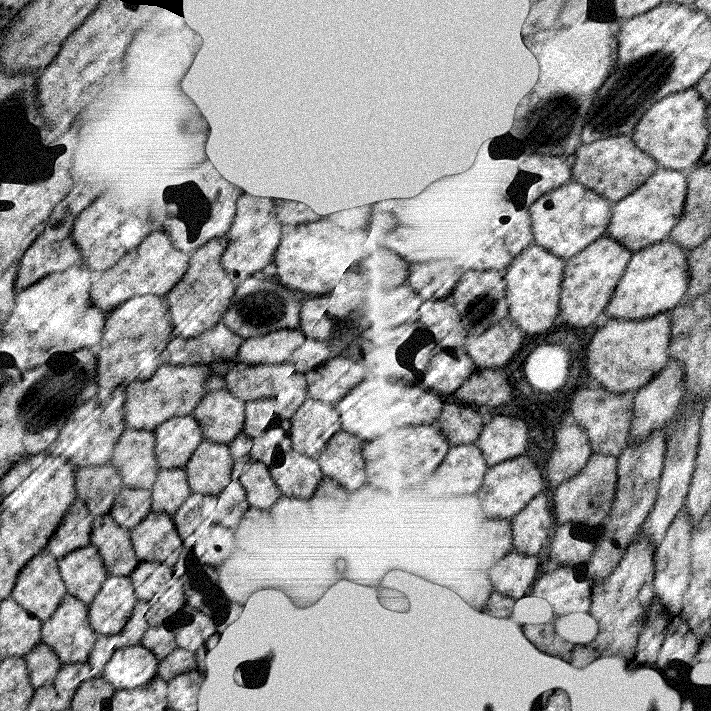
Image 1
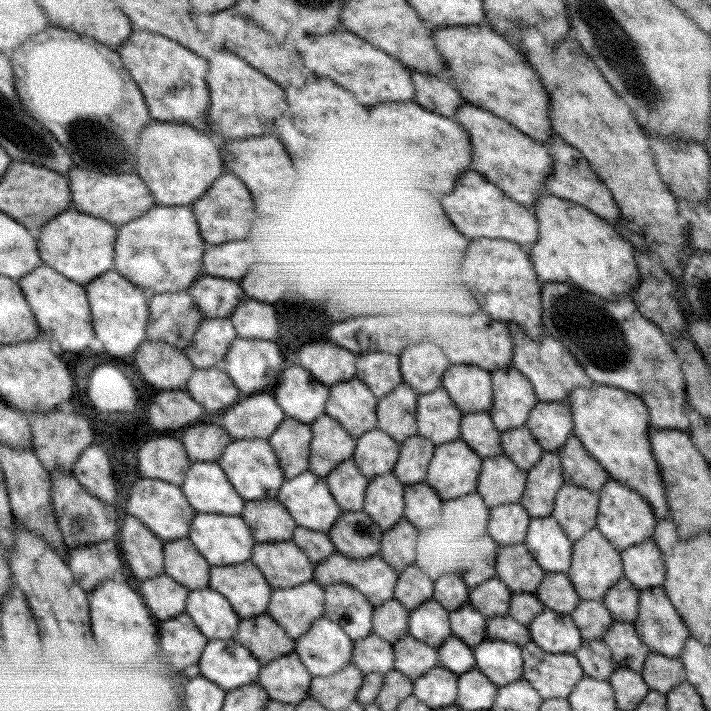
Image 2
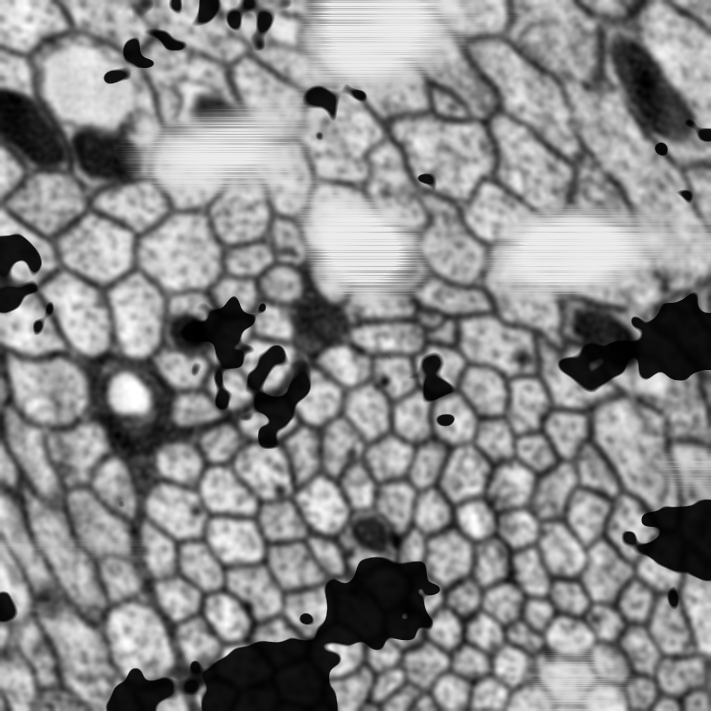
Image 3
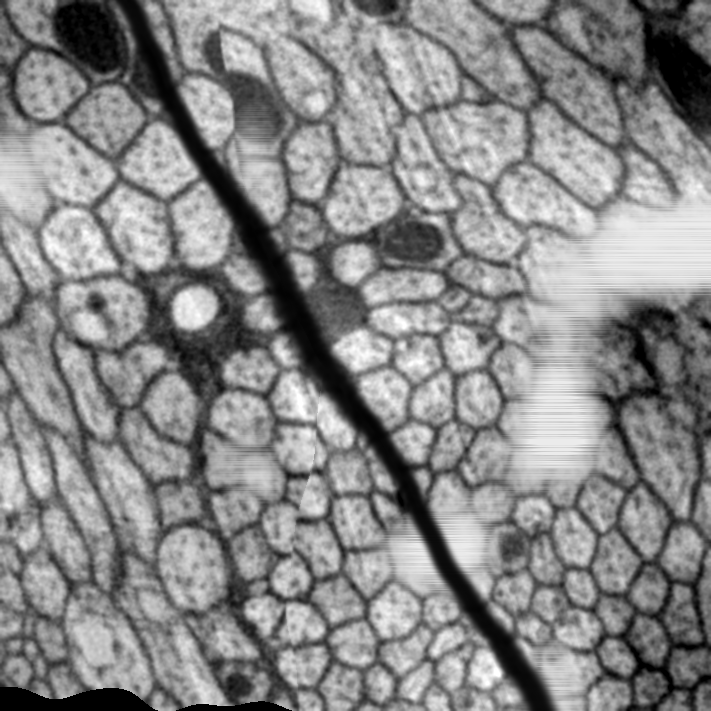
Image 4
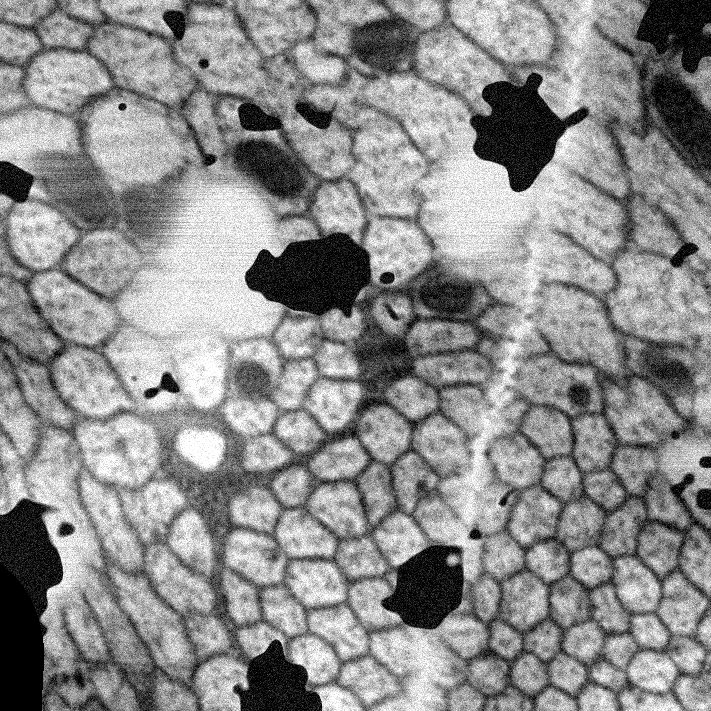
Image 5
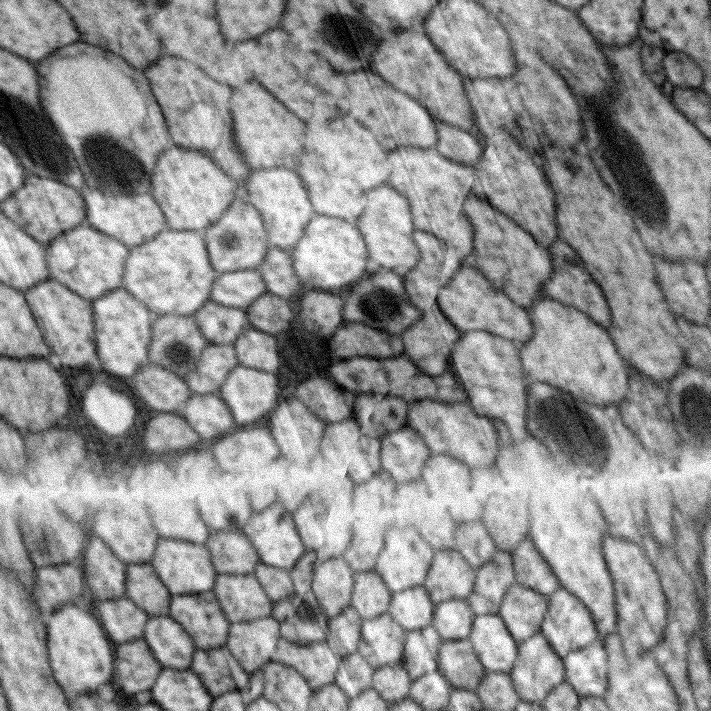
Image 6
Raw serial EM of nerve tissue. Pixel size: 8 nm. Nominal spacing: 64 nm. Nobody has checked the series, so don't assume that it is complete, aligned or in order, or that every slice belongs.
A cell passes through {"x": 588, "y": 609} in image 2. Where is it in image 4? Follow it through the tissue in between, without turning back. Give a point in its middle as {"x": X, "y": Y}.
{"x": 616, "y": 613}

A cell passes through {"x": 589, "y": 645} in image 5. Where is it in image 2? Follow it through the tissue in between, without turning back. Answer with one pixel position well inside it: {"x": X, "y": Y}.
{"x": 490, "y": 598}

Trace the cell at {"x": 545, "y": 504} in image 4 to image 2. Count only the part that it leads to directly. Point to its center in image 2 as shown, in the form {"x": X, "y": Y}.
{"x": 507, "y": 524}

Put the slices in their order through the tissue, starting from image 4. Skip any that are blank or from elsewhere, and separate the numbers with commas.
4, 5, 3, 1, 6, 2

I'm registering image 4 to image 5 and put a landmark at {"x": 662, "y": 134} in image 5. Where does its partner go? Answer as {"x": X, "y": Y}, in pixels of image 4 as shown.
{"x": 653, "y": 81}

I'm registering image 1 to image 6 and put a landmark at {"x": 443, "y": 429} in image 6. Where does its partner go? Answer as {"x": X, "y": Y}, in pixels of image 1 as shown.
{"x": 186, "y": 390}

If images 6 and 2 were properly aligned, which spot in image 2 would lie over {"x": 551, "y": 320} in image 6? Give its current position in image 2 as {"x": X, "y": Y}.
{"x": 564, "y": 222}

